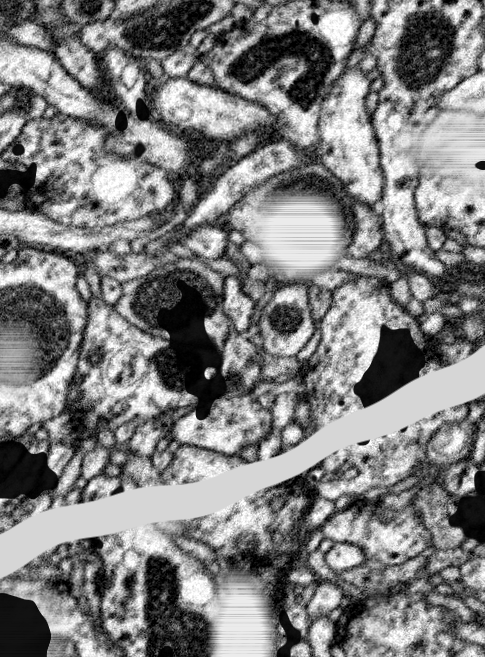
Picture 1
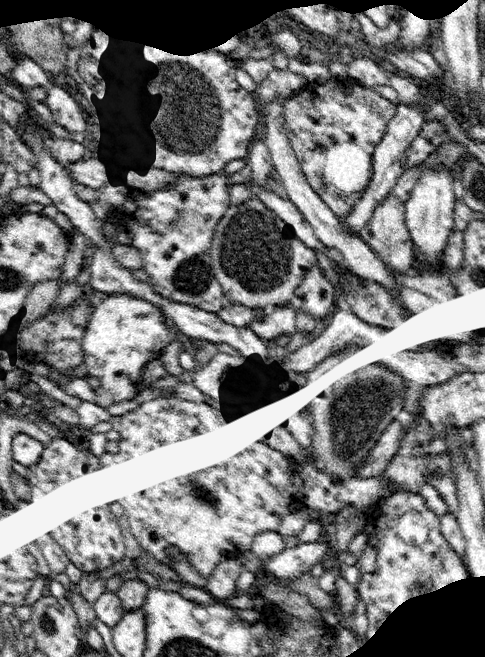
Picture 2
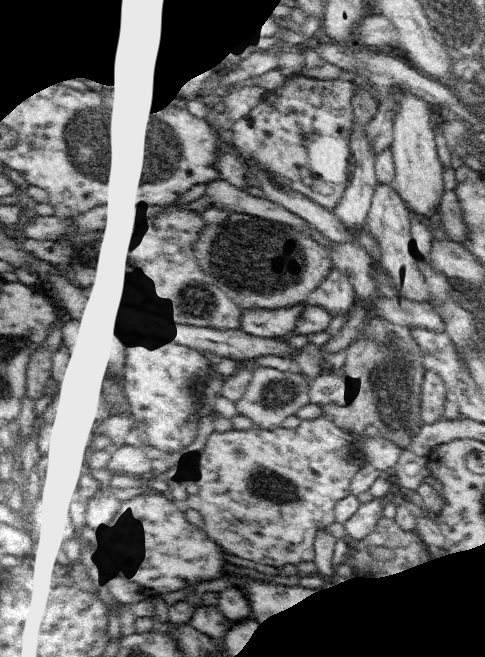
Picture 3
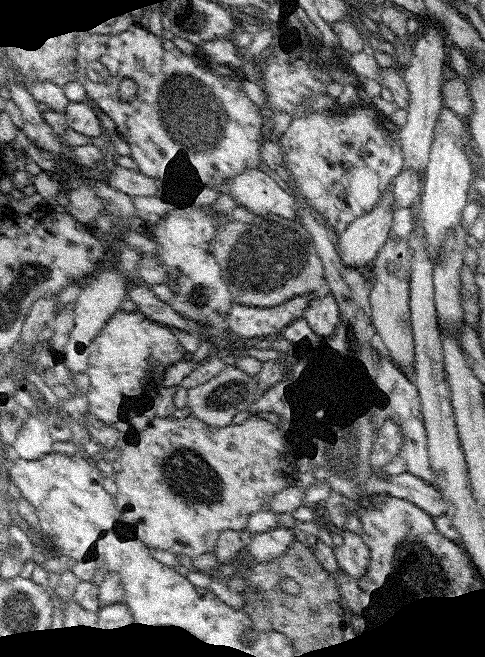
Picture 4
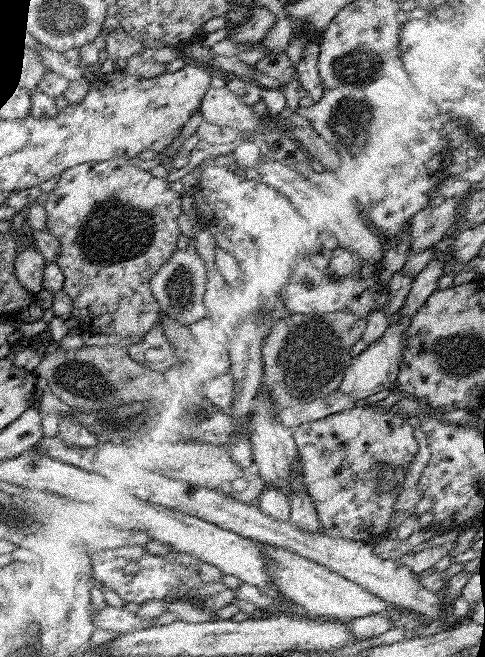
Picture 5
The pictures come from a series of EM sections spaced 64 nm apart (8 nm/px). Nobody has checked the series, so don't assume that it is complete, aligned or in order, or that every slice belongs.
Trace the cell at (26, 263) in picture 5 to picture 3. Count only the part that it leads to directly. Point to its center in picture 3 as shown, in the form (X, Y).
(361, 524)

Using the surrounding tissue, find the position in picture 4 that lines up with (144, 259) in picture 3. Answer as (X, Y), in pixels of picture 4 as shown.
(172, 242)

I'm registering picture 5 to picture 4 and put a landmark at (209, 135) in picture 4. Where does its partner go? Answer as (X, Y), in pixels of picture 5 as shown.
(437, 360)

